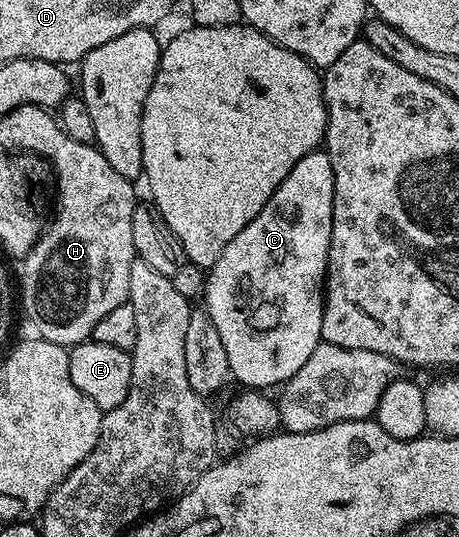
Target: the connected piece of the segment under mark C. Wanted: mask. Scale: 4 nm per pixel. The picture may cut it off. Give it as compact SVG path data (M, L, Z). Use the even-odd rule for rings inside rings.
M316 150L305 154L305 158L301 158L301 162L297 162L297 166L293 166L293 170L289 170L285 182L281 182L281 186L277 186L273 198L269 198L269 202L265 202L261 214L257 214L257 218L253 218L253 222L249 222L249 226L245 226L245 230L241 230L241 234L237 234L237 238L233 238L233 242L229 242L229 246L225 246L225 250L221 250L221 258L217 258L215 265L206 273L201 297L202 307L209 314L213 326L217 326L217 334L221 334L221 343L225 345L225 354L229 358L229 370L232 377L236 381L239 379L243 386L248 389L271 390L271 387L274 389L276 386L286 384L289 378L293 378L293 374L297 374L297 370L301 370L301 366L305 366L309 354L313 354L313 350L317 350L317 346L323 340L321 334L323 297L327 279L329 242L332 234L333 162L331 161L331 155L326 150Z

